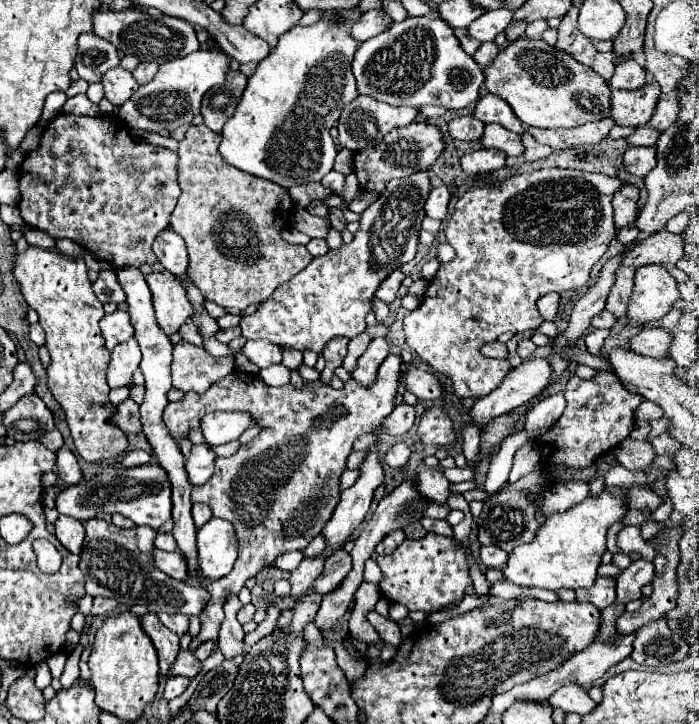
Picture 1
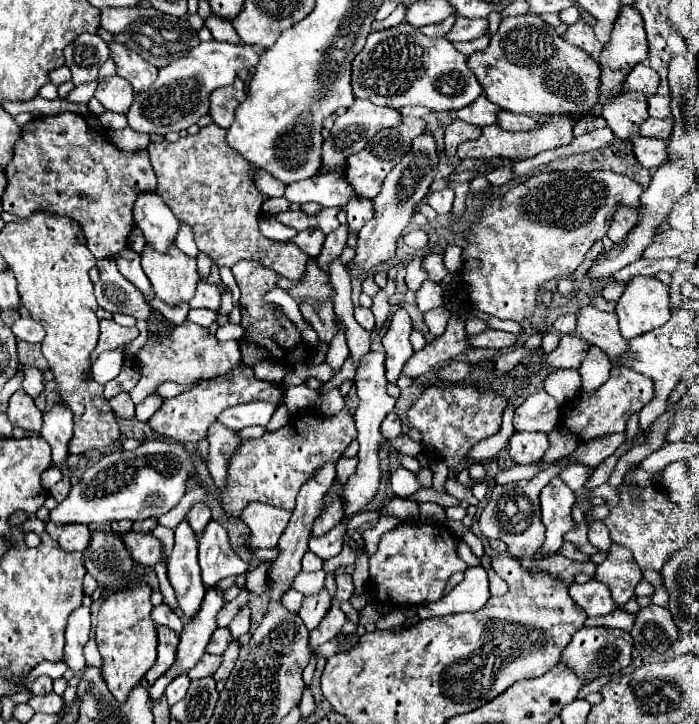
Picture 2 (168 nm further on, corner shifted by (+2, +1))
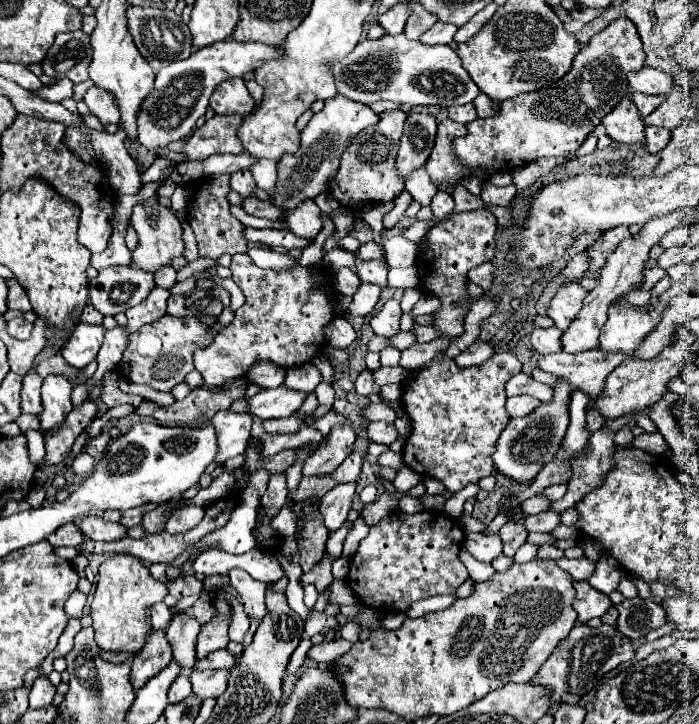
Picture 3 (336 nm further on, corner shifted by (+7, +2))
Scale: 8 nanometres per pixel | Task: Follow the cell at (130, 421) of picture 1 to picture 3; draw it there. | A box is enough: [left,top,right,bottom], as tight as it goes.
[102,371,142,407]

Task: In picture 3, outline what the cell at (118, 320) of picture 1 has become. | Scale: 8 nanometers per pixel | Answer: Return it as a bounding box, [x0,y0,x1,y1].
[64,323,104,367]

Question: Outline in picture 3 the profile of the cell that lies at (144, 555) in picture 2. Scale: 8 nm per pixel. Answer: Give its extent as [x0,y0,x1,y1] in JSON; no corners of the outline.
[80,517,128,541]

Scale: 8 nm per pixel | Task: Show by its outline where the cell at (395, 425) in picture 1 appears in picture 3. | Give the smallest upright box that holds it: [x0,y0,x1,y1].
[368,421,398,445]

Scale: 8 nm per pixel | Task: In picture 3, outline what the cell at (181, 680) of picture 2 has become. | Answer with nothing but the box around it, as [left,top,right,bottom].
[168,673,192,703]

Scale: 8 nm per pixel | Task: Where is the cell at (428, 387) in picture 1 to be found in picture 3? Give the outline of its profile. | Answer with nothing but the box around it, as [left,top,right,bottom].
[456,343,494,369]

